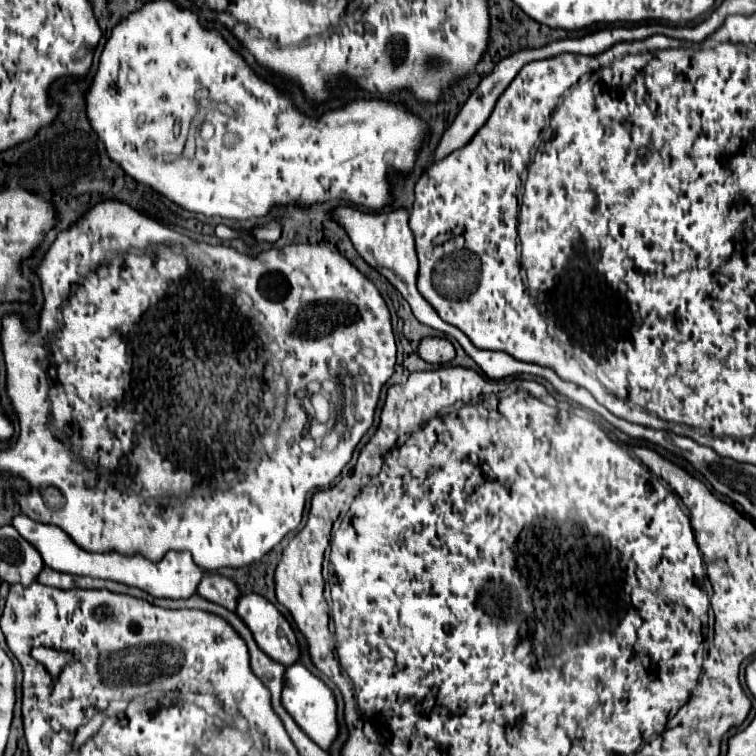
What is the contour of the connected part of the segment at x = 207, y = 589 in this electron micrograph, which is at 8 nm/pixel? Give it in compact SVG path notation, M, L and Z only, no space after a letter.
M207 574L197 586L197 594L209 602L221 604L223 608L227 608L231 612L235 610L235 604L239 598L237 586L231 580L217 576L217 574Z

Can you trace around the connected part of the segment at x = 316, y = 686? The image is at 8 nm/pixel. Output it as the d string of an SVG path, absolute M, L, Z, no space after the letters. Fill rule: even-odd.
M301 664L289 666L285 670L285 686L283 686L283 694L281 694L281 704L285 706L285 710L293 716L297 726L311 740L315 740L323 750L329 750L329 746L335 740L337 730L339 730L339 726L337 726L337 706L335 706L333 692L317 676L313 676Z

